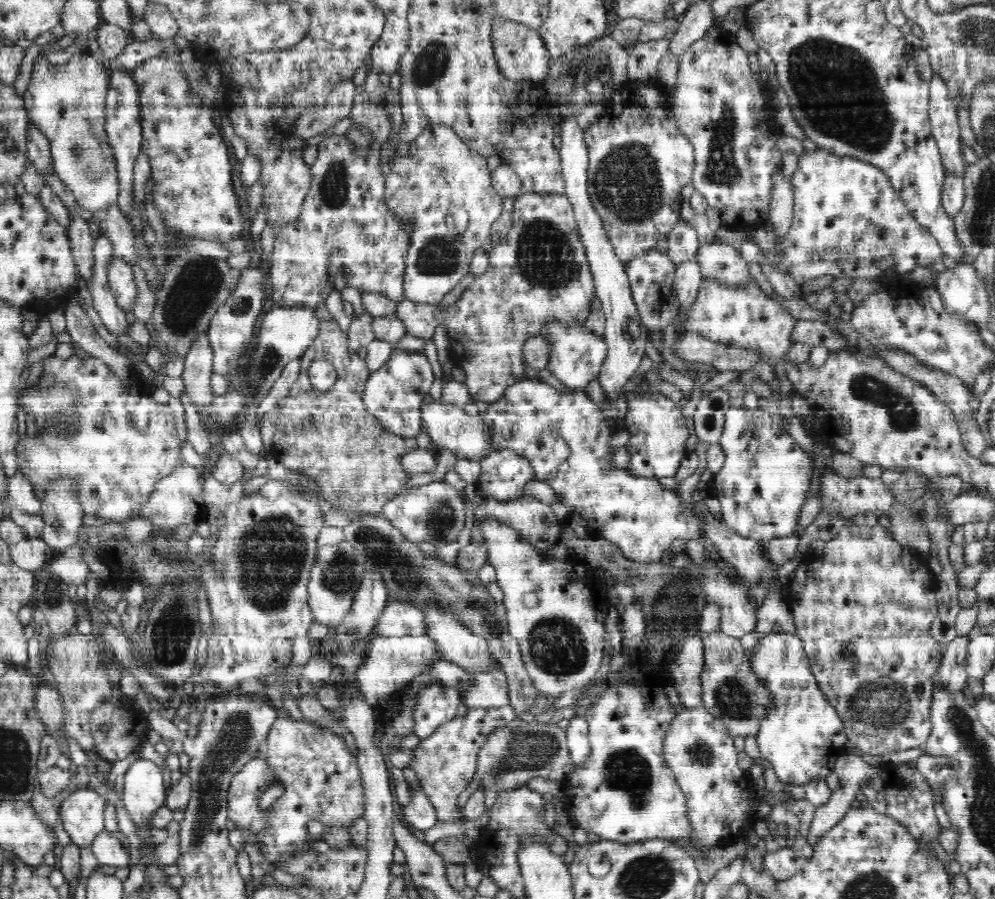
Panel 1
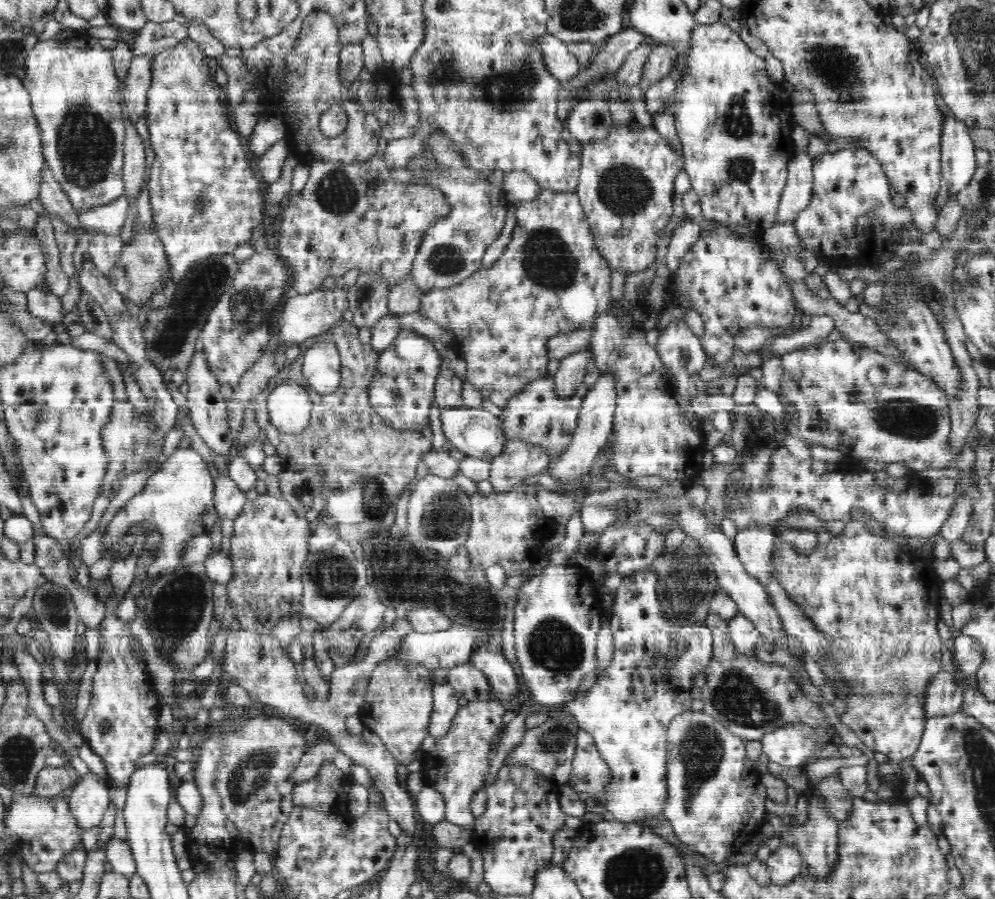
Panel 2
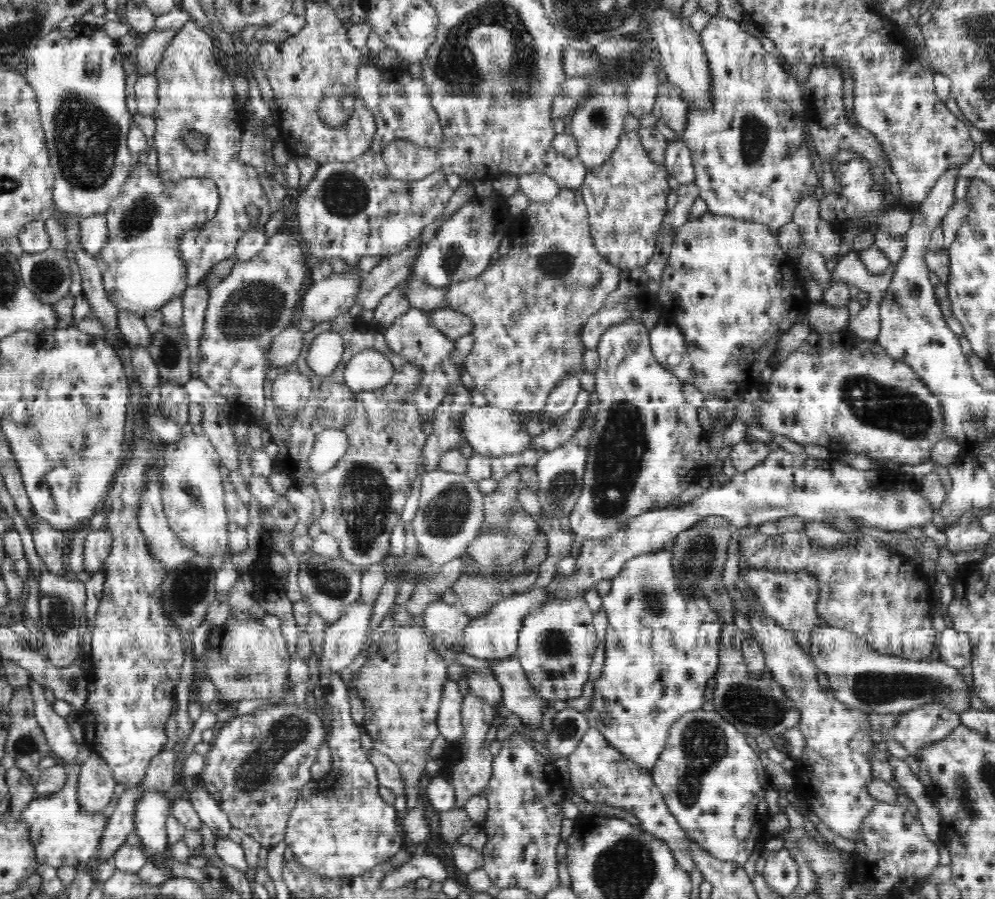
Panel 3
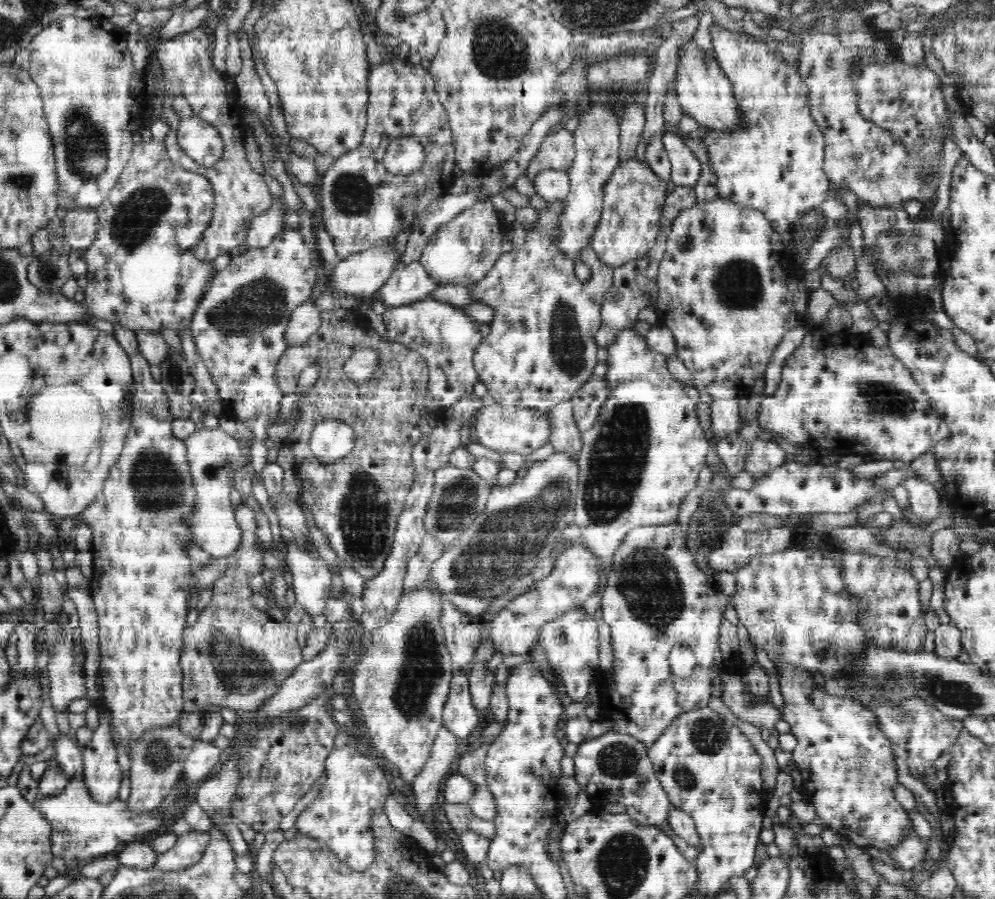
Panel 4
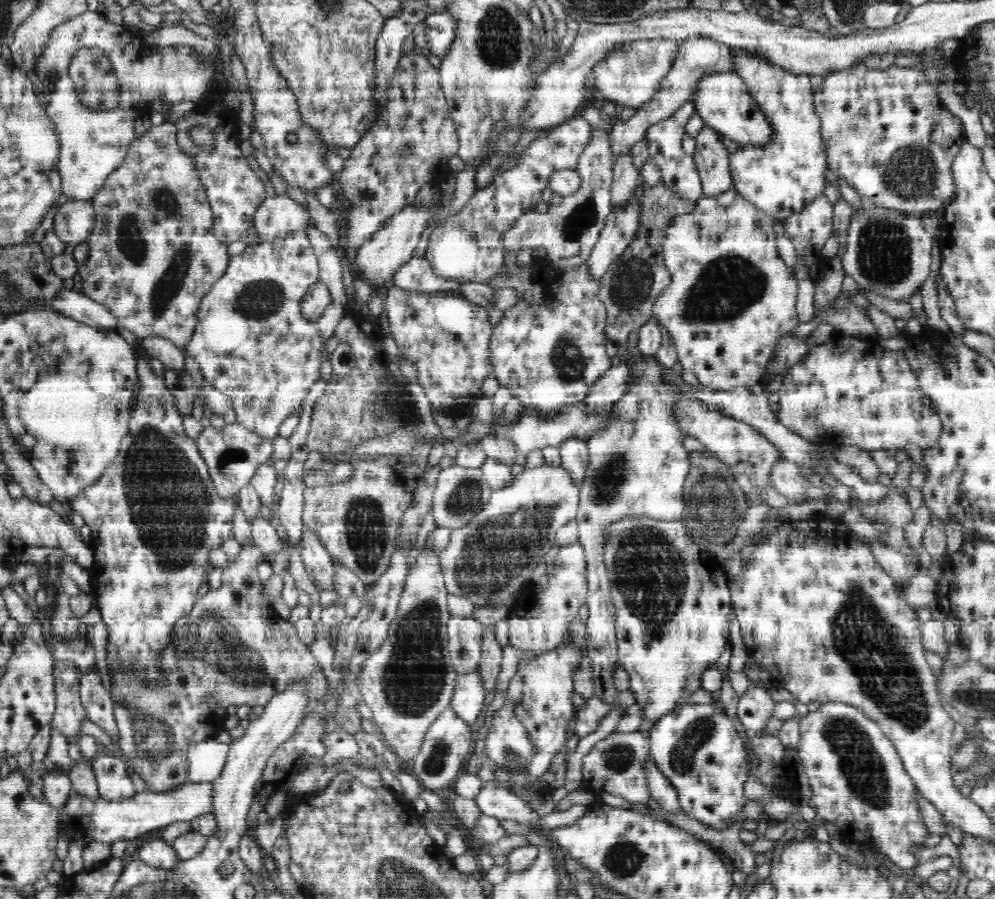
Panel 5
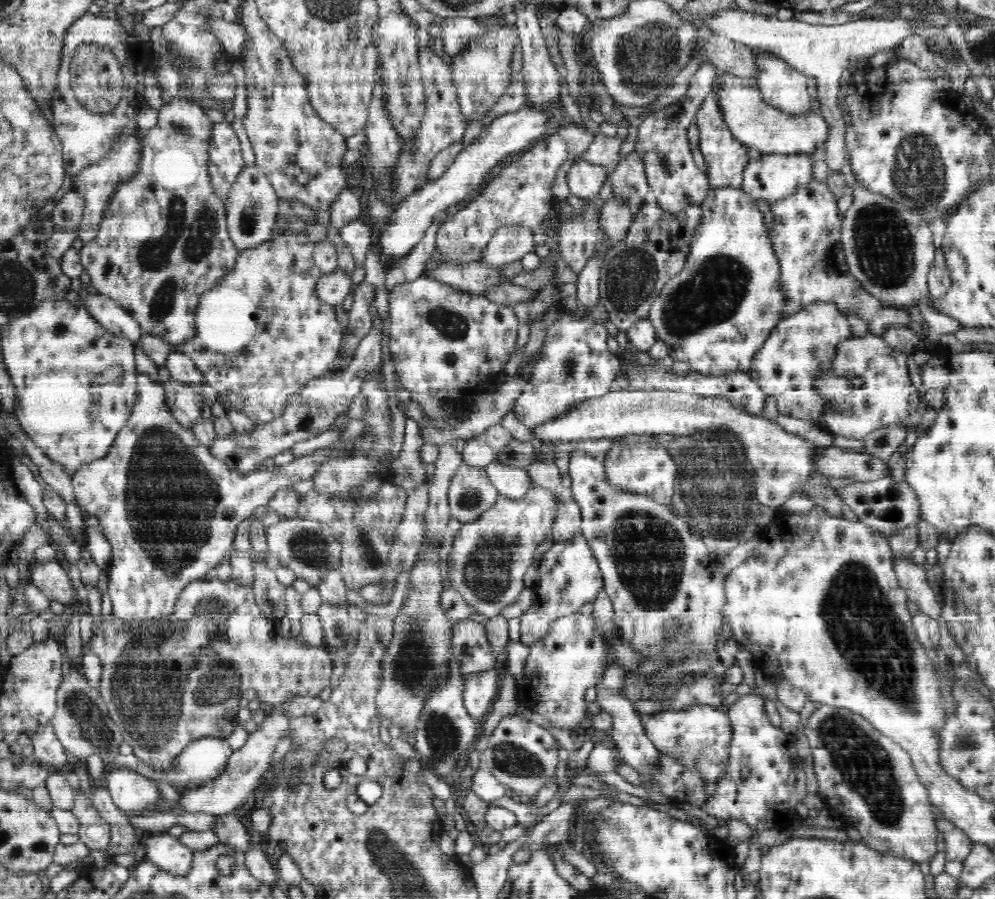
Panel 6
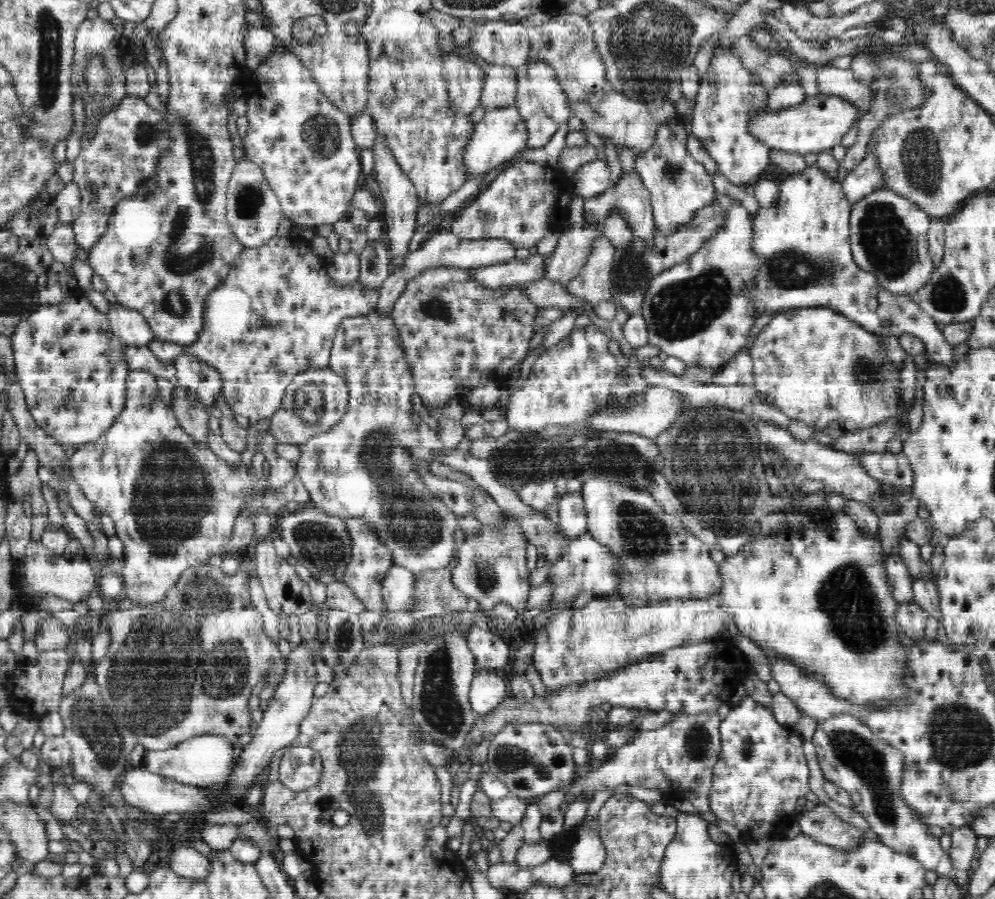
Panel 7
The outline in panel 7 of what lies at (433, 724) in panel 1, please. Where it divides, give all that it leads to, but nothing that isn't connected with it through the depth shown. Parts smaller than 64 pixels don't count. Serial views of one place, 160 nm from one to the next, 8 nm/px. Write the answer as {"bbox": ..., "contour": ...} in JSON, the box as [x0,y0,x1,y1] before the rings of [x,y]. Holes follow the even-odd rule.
{"bbox":[469,670,506,714],"contour":[[[496,670],[476,672],[469,690],[469,701],[475,714],[489,714],[506,698],[506,682]]]}

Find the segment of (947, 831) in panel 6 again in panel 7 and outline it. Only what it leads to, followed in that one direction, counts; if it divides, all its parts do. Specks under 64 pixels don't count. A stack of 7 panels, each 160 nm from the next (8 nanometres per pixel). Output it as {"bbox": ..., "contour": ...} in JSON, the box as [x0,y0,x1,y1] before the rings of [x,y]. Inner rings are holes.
{"bbox":[949,826,979,871],"contour":[[[962,826],[951,832],[951,850],[949,851],[955,870],[970,871],[972,861],[976,860],[976,847],[979,838],[969,826]]]}

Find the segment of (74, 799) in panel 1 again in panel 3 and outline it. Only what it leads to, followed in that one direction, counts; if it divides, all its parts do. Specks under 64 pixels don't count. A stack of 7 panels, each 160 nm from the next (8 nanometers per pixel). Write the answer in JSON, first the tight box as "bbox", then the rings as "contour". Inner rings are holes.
{"bbox":[77,750,117,812],"contour":[[[93,750],[82,764],[77,784],[79,806],[90,812],[101,812],[114,796],[117,782],[106,761]]]}

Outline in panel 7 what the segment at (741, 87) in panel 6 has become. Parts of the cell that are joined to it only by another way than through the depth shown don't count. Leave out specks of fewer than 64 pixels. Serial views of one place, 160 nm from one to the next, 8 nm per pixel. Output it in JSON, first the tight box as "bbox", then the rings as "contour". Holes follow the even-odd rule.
{"bbox":[749,92,859,155],"contour":[[[820,92],[802,104],[782,109],[756,113],[749,120],[749,133],[771,150],[806,155],[832,150],[840,144],[842,136],[858,121],[859,112],[845,98]]]}

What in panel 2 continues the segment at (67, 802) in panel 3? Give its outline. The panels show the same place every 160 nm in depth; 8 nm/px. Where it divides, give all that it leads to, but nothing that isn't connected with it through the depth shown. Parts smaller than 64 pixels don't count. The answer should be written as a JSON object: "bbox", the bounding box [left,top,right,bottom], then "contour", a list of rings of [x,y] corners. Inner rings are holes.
{"bbox":[4,794,84,874],"contour":[[[36,794],[17,796],[7,809],[4,822],[4,827],[8,828],[10,839],[20,849],[26,866],[36,874],[55,871],[58,862],[84,846],[81,839],[84,831],[78,827],[74,815],[70,814],[68,797],[61,799],[58,795],[40,797]]]}

